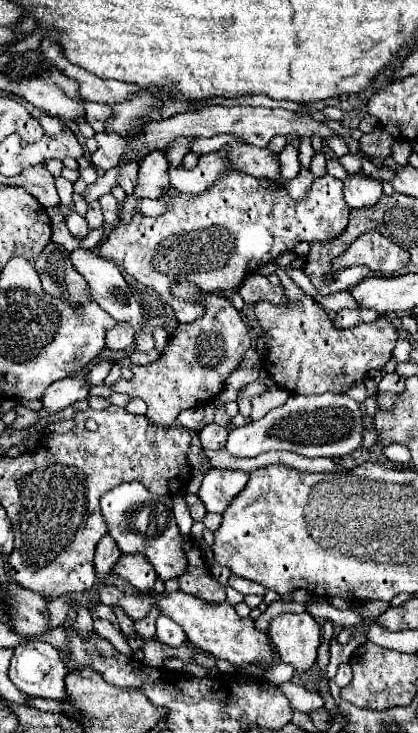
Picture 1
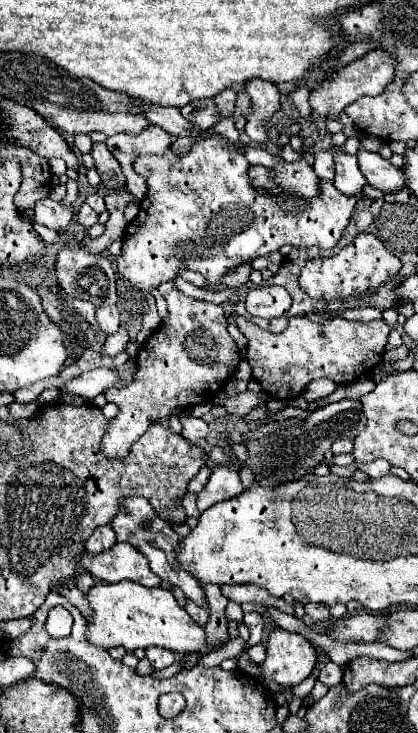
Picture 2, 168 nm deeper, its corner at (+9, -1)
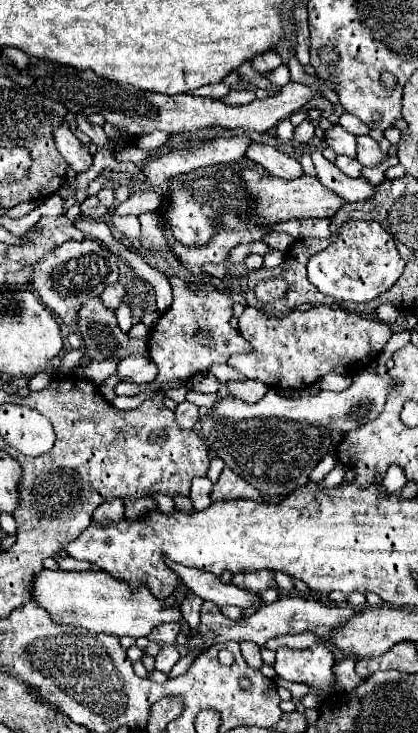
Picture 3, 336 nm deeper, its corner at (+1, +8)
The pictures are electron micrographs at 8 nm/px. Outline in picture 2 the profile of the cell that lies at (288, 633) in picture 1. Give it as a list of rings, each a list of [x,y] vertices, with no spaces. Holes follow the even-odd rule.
[[[275,627],[267,639],[267,659],[261,663],[261,679],[265,683],[295,687],[311,675],[315,661],[315,649],[303,635]]]

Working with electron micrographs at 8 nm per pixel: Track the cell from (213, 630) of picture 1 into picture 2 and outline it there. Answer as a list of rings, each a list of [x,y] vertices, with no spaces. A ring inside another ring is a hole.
[[[121,581],[121,583],[95,585],[87,593],[87,599],[93,609],[93,619],[89,621],[87,639],[99,647],[109,649],[115,645],[123,645],[127,651],[135,651],[139,647],[147,649],[151,645],[157,645],[177,651],[183,657],[191,653],[207,655],[217,649],[207,643],[205,629],[199,623],[195,623],[195,619],[191,619],[191,615],[187,615],[183,607],[177,605],[169,589],[163,587],[147,589],[133,581]]]

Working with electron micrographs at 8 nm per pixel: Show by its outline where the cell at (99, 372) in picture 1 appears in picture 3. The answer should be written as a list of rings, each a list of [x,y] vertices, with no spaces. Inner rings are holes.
[[[121,302],[119,308],[115,310],[115,316],[117,316],[117,322],[123,328],[123,332],[129,332],[129,328],[131,328],[131,310],[129,310],[129,306]]]

